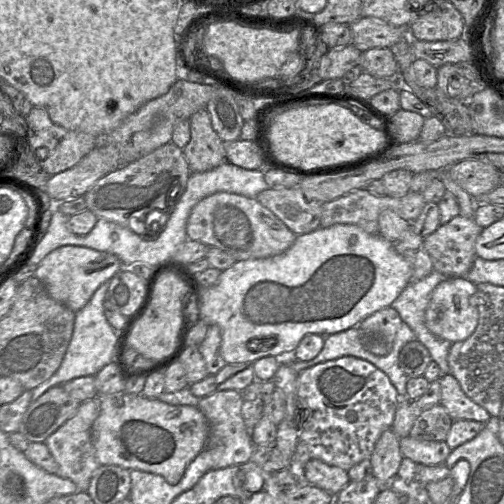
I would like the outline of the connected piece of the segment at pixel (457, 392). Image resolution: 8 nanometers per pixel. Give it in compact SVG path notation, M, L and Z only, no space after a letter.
M451 374L440 378L441 401L450 417L454 420L472 420L495 428L495 420L481 406L474 403L463 392L459 382Z

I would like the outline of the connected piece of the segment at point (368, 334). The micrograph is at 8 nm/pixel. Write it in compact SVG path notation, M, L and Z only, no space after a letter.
M392 307L373 313L357 326L361 345L374 355L386 356L393 347L402 322L399 313Z

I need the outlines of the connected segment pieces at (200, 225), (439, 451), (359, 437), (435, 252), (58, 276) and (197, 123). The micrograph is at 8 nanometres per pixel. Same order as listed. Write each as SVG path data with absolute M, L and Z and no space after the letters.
M217 192L199 201L190 213L186 232L188 239L219 248L236 261L282 254L292 246L297 237L255 198L228 192Z
M411 436L401 438L399 445L404 458L425 466L445 464L452 451L445 441L421 441Z
M345 356L319 363L300 372L296 380L298 438L306 444L311 458L349 471L371 458L381 435L392 428L399 400L388 376L367 361Z
M458 215L425 237L433 269L448 278L464 278L477 258L475 243L482 229L473 217Z
M65 245L49 253L37 266L35 277L46 288L49 295L65 305L75 313L81 310L91 299L96 290L105 282L109 281L119 270L122 269L121 260L114 254L101 252L84 246Z
M206 109L194 113L190 119L191 137L183 148L191 173L212 170L226 161L224 142L214 131Z

